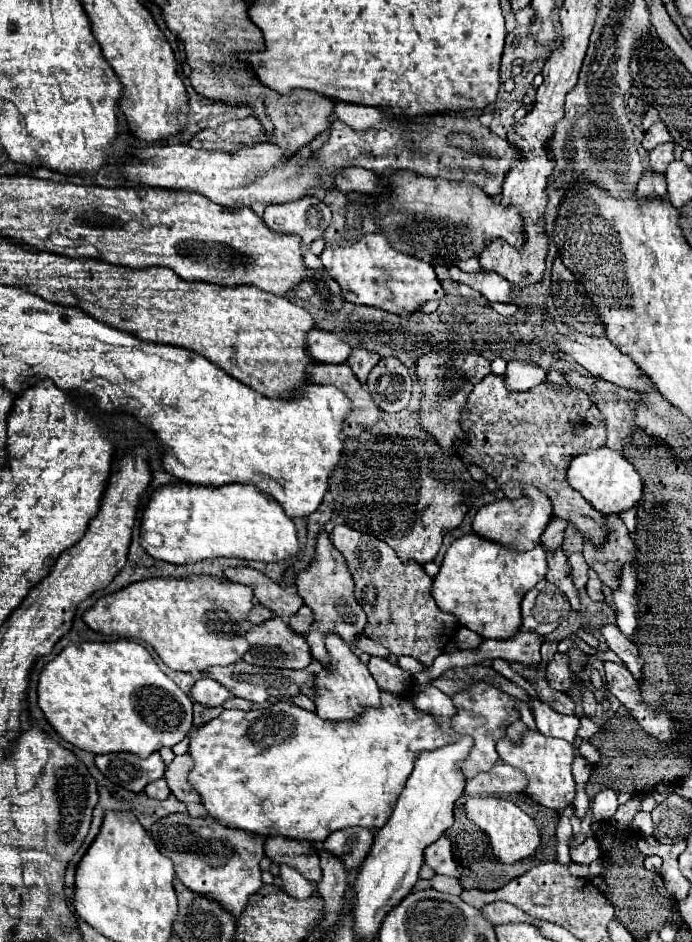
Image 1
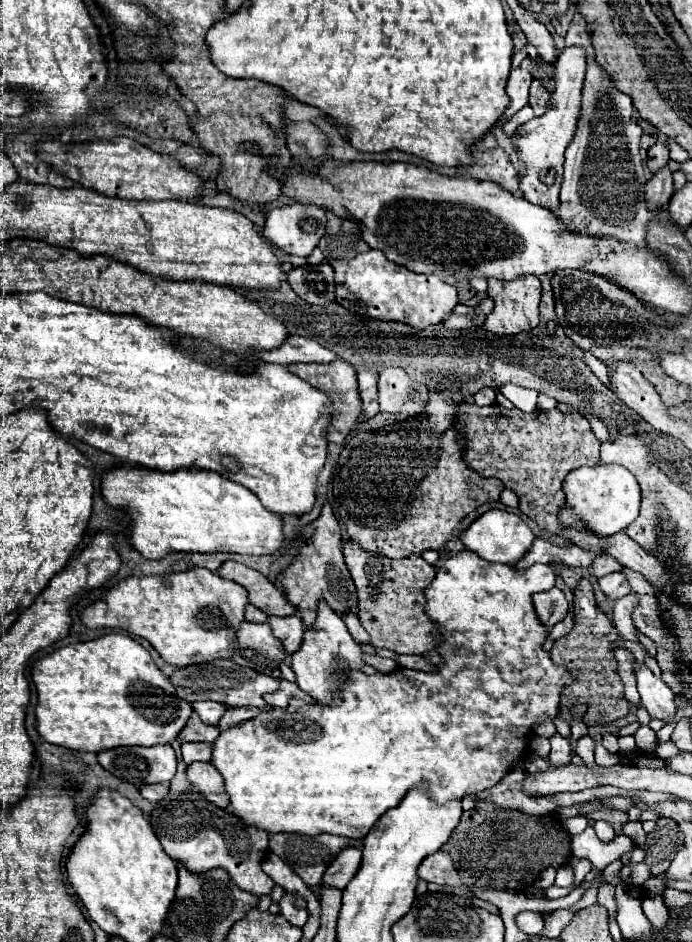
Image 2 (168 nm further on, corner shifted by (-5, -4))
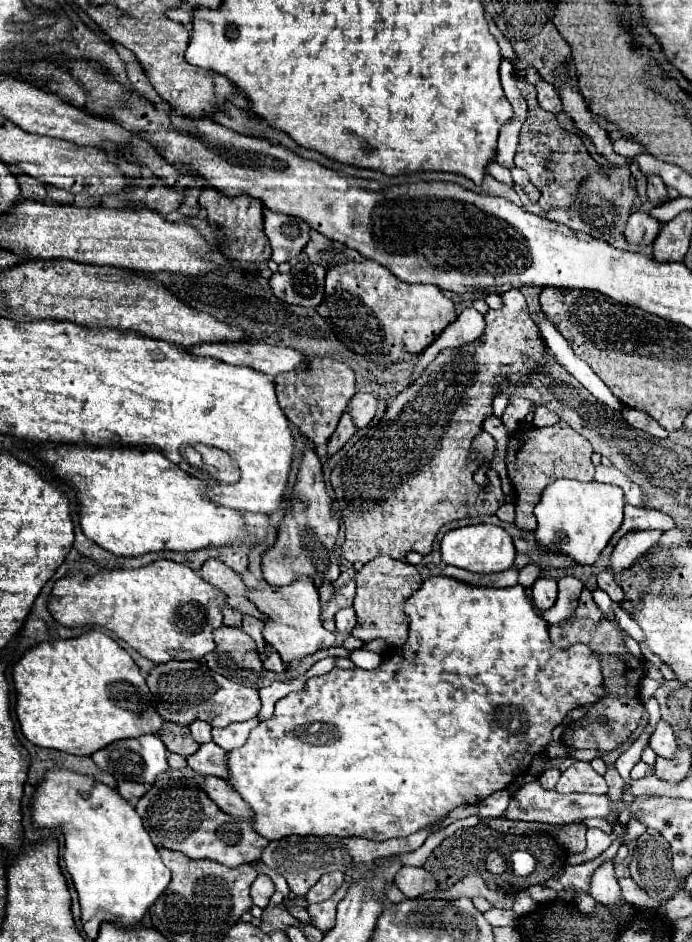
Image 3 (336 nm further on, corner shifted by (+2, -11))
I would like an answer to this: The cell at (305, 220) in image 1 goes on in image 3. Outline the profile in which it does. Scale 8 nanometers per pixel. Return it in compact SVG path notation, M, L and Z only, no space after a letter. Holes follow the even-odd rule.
M265 209L263 225L273 251L271 259L275 263L285 263L297 257L309 241L311 225L299 217Z

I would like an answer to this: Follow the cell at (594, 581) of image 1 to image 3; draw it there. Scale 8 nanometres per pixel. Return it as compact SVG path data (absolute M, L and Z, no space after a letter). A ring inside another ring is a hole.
M601 571L601 573L597 575L597 587L599 587L601 591L605 591L605 593L611 597L611 601L615 601L615 603L621 603L621 601L623 601L623 589L621 589L621 585L615 581L615 577L613 577L611 571Z

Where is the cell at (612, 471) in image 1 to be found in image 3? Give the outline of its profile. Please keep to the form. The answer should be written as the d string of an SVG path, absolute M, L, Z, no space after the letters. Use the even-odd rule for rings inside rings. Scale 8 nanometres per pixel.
M557 479L555 483L547 485L541 501L535 505L535 539L549 551L561 551L571 555L581 565L591 565L597 561L599 553L605 549L613 533L621 527L623 505L623 489L619 489L617 485L599 481L583 483L575 479Z

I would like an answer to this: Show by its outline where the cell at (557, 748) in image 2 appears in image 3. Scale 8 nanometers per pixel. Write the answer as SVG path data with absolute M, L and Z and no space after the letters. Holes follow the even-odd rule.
M545 769L545 773L539 777L539 781L541 781L541 785L545 787L545 789L553 789L555 787L555 783L557 783L557 779L559 779L559 769Z

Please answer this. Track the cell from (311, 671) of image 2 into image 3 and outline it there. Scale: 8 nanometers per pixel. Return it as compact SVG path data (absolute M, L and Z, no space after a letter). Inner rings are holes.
M301 577L293 581L287 587L271 587L263 583L261 589L247 589L247 597L259 607L261 613L267 613L263 637L265 641L275 647L287 667L299 665L303 659L311 657L313 653L321 649L331 649L337 645L335 633L327 631L321 621L321 603L319 603L319 593L315 585L307 579Z

